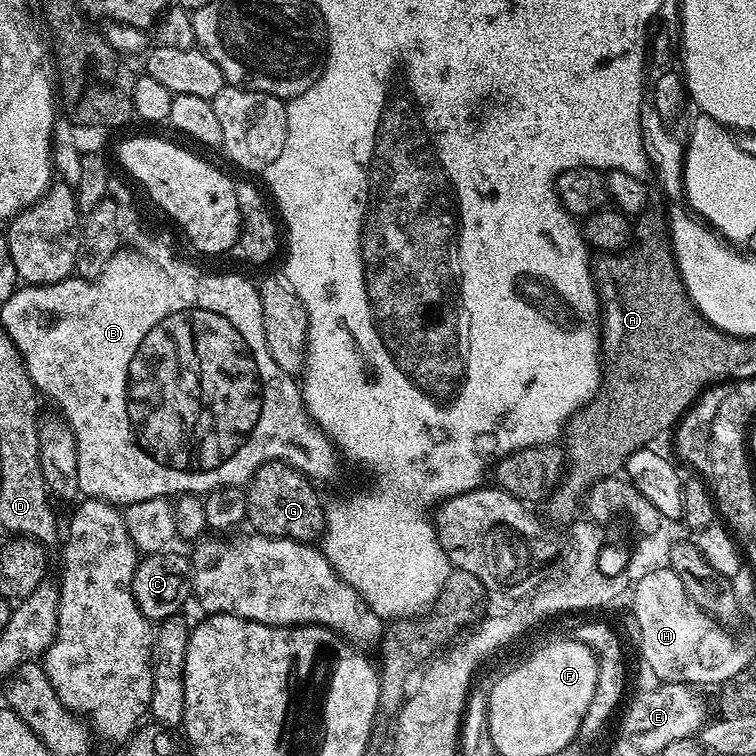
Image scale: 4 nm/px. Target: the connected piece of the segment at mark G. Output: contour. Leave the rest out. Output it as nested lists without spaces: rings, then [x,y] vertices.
[[[283,460],[266,462],[252,475],[246,485],[246,510],[248,511],[246,520],[249,525],[252,523],[251,531],[261,536],[280,536],[284,540],[319,541],[324,535],[326,504],[323,499],[320,501],[316,488],[317,485],[309,480],[303,472],[293,468],[290,464],[285,464]]]

